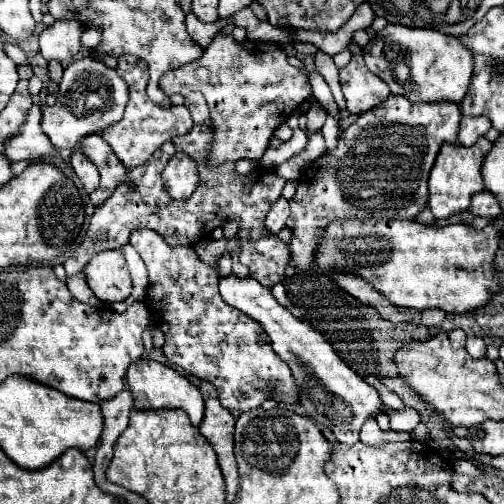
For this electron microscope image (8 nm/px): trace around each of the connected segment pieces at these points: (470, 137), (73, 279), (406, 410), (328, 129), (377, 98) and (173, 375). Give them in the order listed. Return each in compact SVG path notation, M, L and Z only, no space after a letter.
M463 117L459 125L459 145L471 147L487 133L487 129L491 129L491 121L487 117Z
M83 273L67 277L67 287L69 287L71 295L73 295L77 301L87 303L87 305L91 305L91 307L101 307L101 301L95 299L93 291L87 287L87 281L85 281L85 275L83 275Z
M383 405L383 411L389 417L389 429L391 431L413 431L417 423L421 421L419 413L413 407L403 407L403 409L391 409Z
M327 115L321 132L325 137L326 148L333 149L337 143L337 135L339 135L339 121L333 115Z
M353 41L349 43L349 49L353 57L351 63L339 71L339 81L347 101L347 111L359 115L379 105L383 99L389 97L391 91L387 83L383 83L377 75L367 69L363 61L363 49Z
M139 359L131 363L127 369L127 385L135 397L135 409L173 409L177 407L189 415L191 425L199 427L203 419L203 411L205 411L203 395L191 381L187 381L181 373L173 371L171 367L165 367L151 359Z

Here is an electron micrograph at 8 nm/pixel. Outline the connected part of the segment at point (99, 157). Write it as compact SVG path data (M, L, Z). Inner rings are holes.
M87 135L81 141L81 149L97 165L99 175L101 175L99 187L91 193L91 201L97 207L115 191L115 187L119 187L123 183L129 183L127 167L123 167L123 163L119 163L117 155L101 139L101 135Z

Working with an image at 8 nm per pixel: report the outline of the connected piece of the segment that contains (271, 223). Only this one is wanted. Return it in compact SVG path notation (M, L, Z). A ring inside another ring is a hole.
M279 197L279 199L275 201L275 205L271 207L271 211L267 213L267 219L265 219L265 229L267 229L269 233L277 235L277 233L285 227L287 217L289 217L289 203L287 203L287 199Z

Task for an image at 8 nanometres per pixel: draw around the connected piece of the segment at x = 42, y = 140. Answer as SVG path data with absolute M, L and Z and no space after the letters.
M33 105L27 111L27 119L23 127L11 139L7 139L3 155L7 155L11 163L23 161L23 159L33 163L33 161L39 161L41 157L51 155L51 151L53 151L51 141L41 129L41 109L39 105Z

